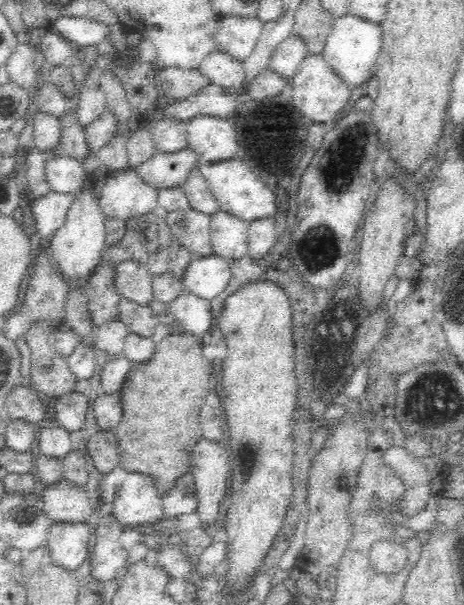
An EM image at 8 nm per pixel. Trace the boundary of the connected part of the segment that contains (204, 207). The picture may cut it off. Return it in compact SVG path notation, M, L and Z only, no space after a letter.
M194 164L187 172L181 187L188 197L191 208L212 216L219 210L218 203L211 193L210 187L202 174L200 167Z

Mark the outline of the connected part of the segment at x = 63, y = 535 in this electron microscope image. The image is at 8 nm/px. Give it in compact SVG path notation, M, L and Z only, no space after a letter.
M56 523L49 528L46 547L56 565L75 571L91 557L92 538L93 525Z

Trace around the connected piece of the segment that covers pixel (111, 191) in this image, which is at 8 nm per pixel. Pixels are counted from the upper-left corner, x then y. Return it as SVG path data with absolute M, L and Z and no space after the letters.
M131 169L117 173L105 173L100 178L100 184L95 185L96 205L108 220L122 220L127 223L130 219L142 218L150 212L159 212L157 188L148 186Z

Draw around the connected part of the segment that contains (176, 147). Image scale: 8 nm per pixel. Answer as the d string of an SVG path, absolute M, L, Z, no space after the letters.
M164 120L146 127L151 132L157 152L176 153L189 149L186 124Z

